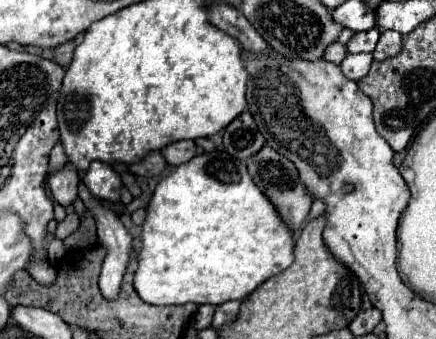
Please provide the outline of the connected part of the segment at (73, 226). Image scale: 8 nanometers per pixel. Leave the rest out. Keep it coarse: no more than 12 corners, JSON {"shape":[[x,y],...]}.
{"shape":[[76,212],[58,222],[56,238],[68,238],[80,226]]}

